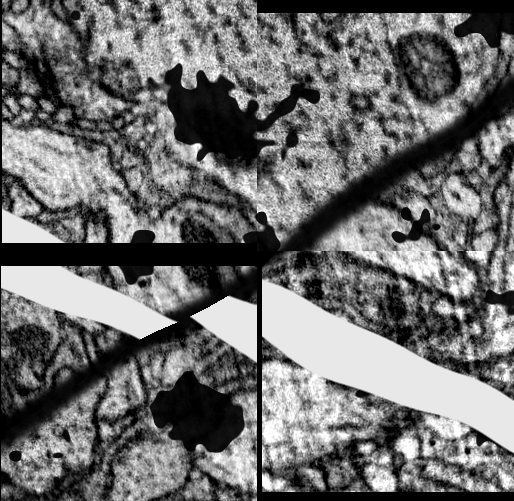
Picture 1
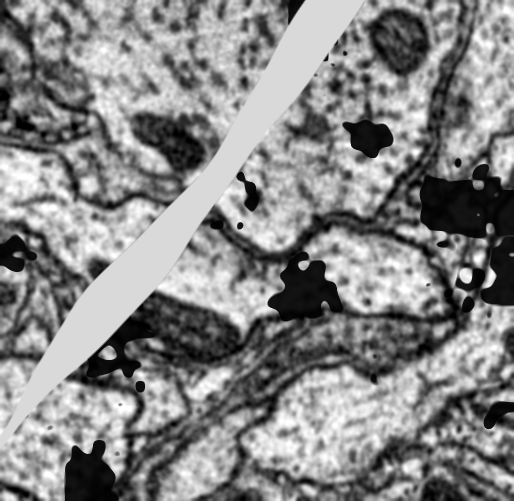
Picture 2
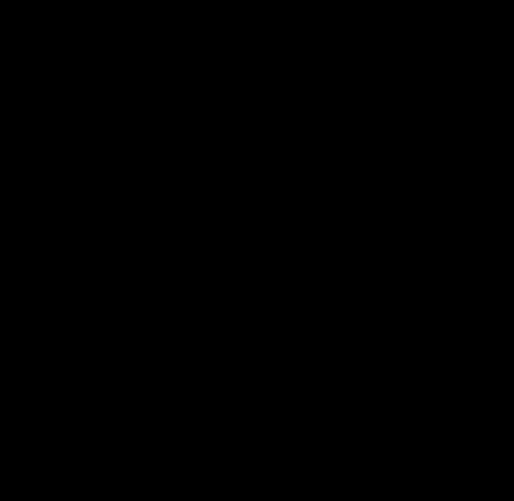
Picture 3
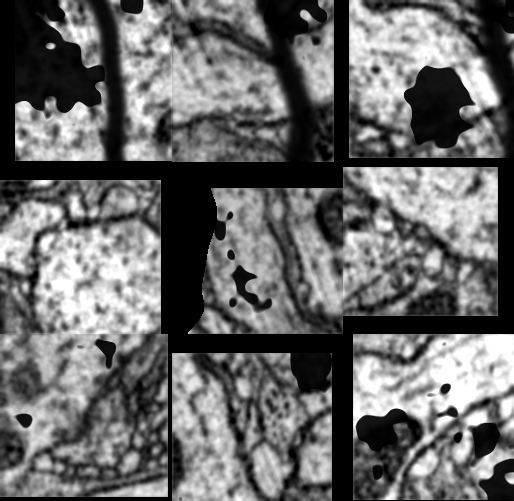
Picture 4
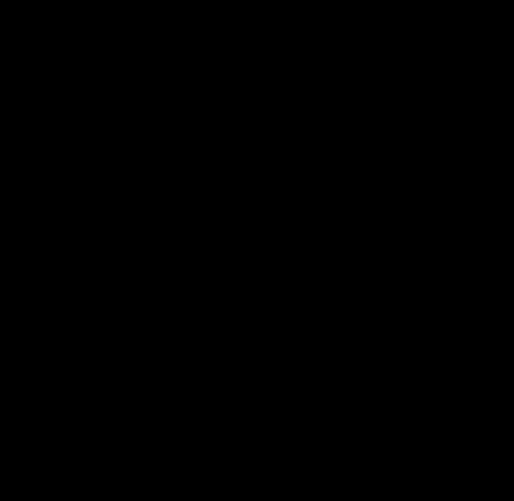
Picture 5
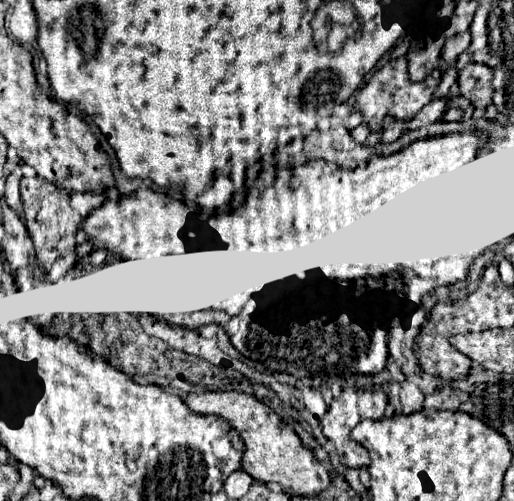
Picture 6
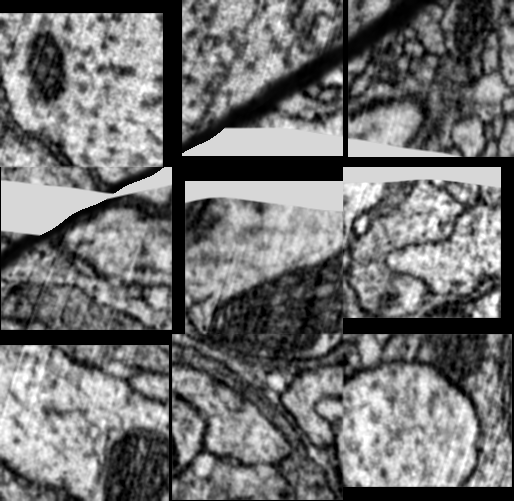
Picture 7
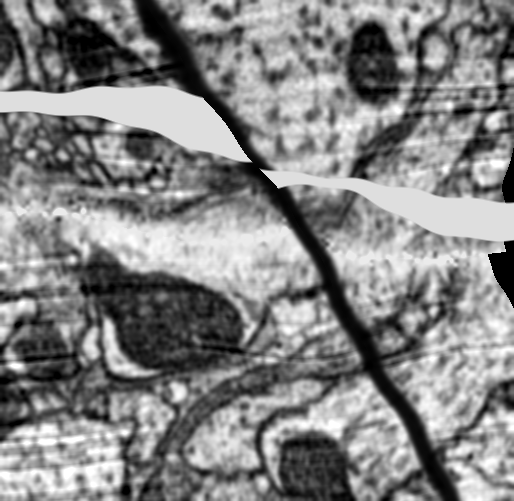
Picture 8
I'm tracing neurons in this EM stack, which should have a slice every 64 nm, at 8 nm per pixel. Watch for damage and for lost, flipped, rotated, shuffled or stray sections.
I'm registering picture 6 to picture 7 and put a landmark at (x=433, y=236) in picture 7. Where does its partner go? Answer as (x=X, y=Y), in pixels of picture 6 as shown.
(x=495, y=325)

